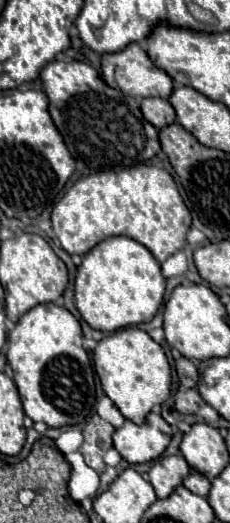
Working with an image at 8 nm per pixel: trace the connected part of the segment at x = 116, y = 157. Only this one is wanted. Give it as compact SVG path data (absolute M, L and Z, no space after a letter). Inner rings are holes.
M50 61L42 67L40 81L48 97L48 113L76 161L76 177L136 167L160 151L158 129L142 117L138 101L120 89L108 87L90 65Z

